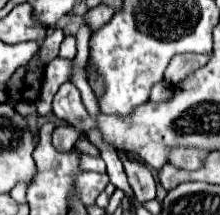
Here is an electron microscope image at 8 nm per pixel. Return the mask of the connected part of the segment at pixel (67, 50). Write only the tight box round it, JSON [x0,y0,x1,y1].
[60,35,76,59]

